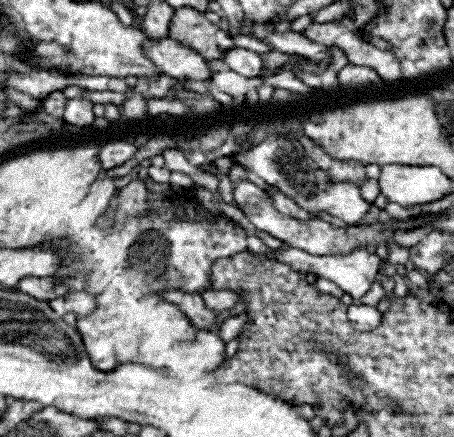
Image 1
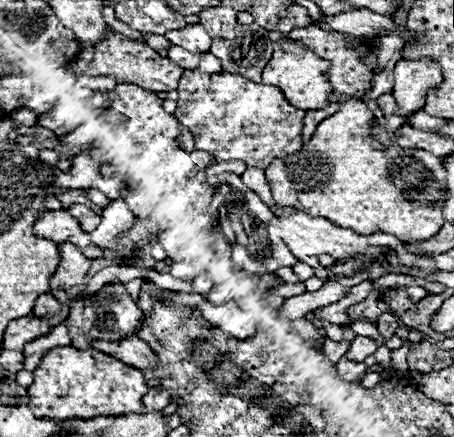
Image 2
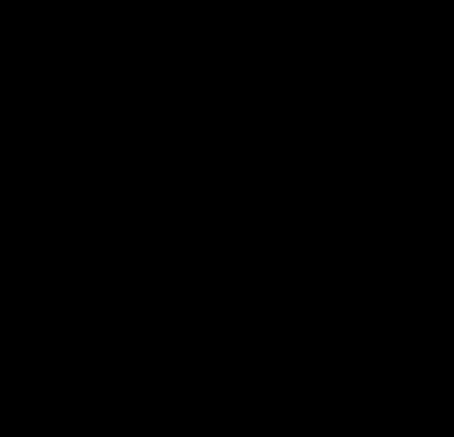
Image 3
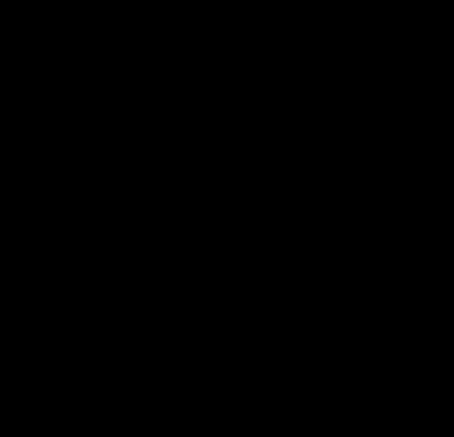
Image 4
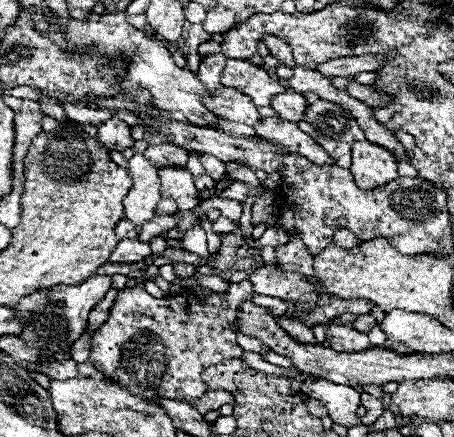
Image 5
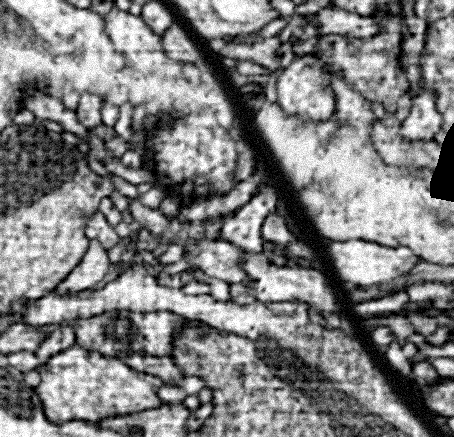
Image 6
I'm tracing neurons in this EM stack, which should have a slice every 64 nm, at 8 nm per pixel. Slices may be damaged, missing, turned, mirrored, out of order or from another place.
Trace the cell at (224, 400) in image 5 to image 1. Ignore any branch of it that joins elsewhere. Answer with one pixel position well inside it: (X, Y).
(225, 300)

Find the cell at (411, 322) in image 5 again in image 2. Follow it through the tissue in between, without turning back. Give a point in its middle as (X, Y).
(299, 234)

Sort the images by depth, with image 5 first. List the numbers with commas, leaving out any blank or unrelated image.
5, 1, 6, 2

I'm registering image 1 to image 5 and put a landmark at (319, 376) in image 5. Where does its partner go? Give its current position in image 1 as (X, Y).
(333, 253)

